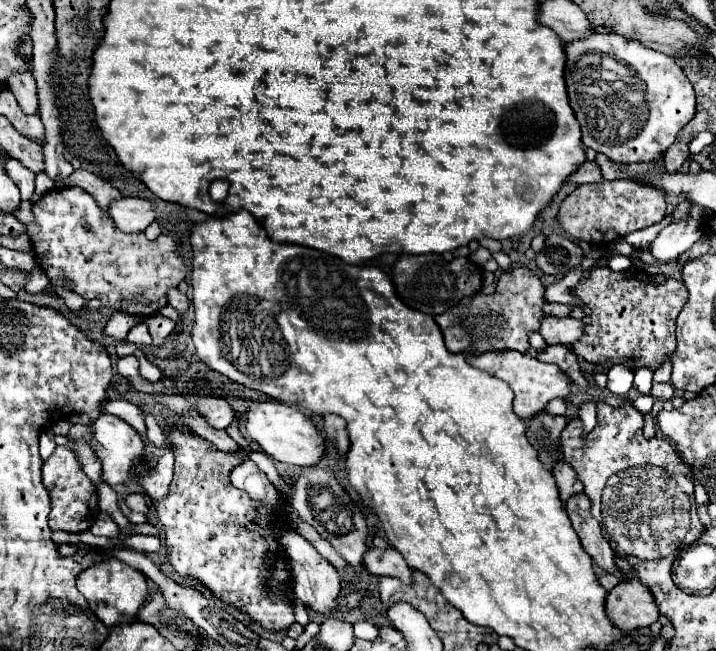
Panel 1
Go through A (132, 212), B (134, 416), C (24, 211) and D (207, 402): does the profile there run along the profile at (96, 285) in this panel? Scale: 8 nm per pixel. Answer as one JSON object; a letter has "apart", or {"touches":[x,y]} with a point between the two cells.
{"A":{"touches":[120,229]},"B":"apart","C":{"touches":[32,215]},"D":"apart"}

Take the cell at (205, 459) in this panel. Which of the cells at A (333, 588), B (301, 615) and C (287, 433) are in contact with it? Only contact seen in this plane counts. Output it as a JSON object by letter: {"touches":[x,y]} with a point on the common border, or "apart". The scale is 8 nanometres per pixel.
{"A":{"touches":[288,560]},"B":{"touches":[293,609]},"C":"apart"}

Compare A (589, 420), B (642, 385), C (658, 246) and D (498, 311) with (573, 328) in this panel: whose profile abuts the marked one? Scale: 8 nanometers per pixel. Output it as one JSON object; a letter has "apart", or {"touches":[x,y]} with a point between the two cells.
{"A":"apart","B":"apart","C":"apart","D":{"touches":[540,322]}}

